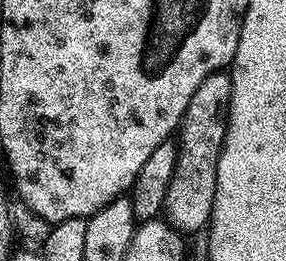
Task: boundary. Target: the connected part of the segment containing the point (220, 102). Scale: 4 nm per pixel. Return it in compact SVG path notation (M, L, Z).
M219 71L208 75L208 79L204 79L204 83L200 83L200 87L196 87L196 95L192 95L186 113L182 117L180 126L182 141L177 142L178 163L166 196L164 213L174 228L183 234L189 235L189 233L196 232L197 229L205 230L210 224L210 216L214 210L214 200L216 199L217 167L220 163L222 145L226 142L226 123L230 119L230 100L233 97L233 91L234 87L230 81L229 72Z

